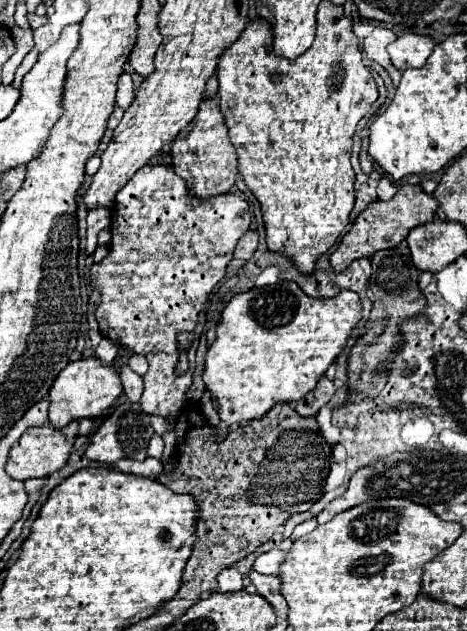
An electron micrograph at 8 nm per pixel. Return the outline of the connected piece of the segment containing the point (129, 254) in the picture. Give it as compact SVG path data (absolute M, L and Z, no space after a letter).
M145 165L131 181L117 193L115 205L111 209L111 247L109 255L91 267L91 283L101 295L97 307L97 323L101 335L125 345L135 353L141 353L149 361L149 371L145 373L145 391L141 397L141 409L149 415L171 417L183 411L187 399L185 393L191 387L191 375L195 369L195 345L189 349L189 369L177 373L175 365L179 361L177 333L193 333L197 327L197 315L205 305L211 289L225 277L225 267L233 257L237 241L247 233L251 223L251 213L247 201L239 195L225 193L207 200L197 199L181 177L165 165Z

